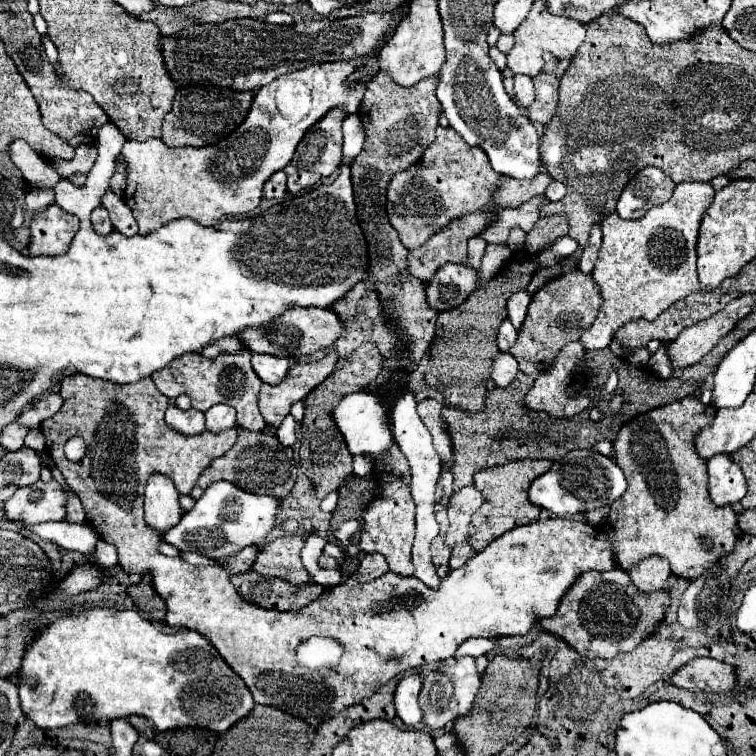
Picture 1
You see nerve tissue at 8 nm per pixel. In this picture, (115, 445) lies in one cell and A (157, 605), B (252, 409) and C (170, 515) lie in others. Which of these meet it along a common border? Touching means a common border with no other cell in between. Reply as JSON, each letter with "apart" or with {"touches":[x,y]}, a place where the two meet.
{"A":{"touches":[158,594]},"B":{"touches":[158,389]},"C":{"touches":[143,498]}}

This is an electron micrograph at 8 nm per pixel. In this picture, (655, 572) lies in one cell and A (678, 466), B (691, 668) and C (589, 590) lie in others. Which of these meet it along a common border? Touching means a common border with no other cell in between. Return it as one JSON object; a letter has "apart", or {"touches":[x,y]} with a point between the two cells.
{"A":{"touches":[649,557]},"B":"apart","C":{"touches":[640,589]}}

